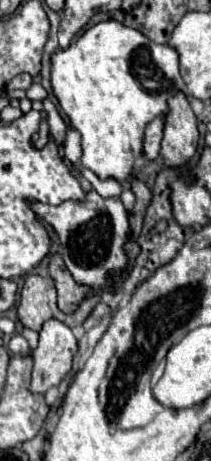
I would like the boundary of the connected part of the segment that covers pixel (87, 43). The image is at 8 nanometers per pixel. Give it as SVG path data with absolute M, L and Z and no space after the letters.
M117 20L99 22L75 38L69 48L57 48L51 54L51 86L63 112L69 118L71 128L81 134L81 162L99 178L113 176L121 182L133 174L135 158L143 152L145 126L159 114L167 112L167 100L171 96L175 96L179 90L185 90L177 52L171 46L151 42L139 30L133 30Z

